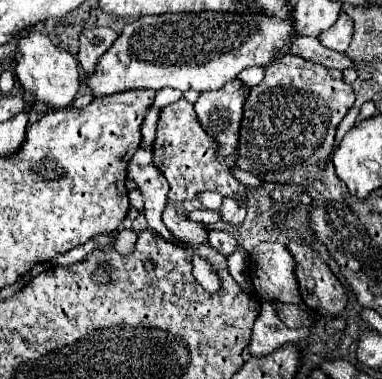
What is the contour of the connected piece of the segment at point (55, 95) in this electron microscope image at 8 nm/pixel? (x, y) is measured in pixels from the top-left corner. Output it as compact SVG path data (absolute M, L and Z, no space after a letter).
M32 32L20 40L16 48L16 78L22 84L22 90L28 100L36 100L46 104L46 108L58 110L68 108L82 86L76 58L70 52L54 46L50 38L42 32Z

